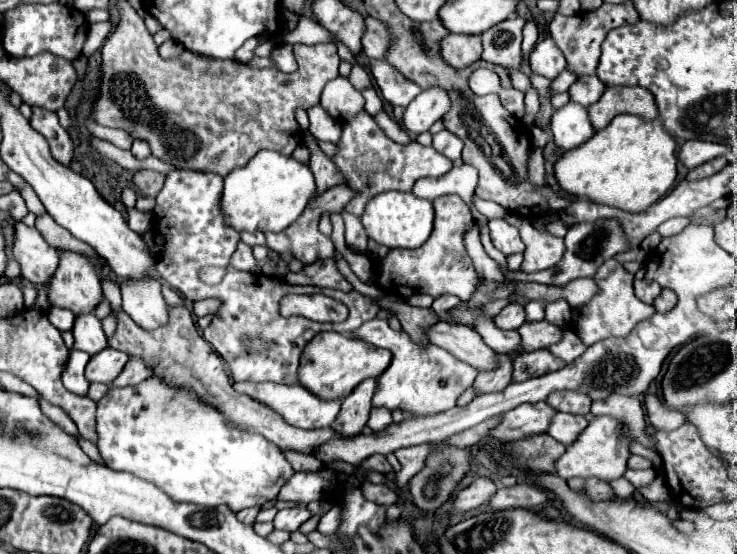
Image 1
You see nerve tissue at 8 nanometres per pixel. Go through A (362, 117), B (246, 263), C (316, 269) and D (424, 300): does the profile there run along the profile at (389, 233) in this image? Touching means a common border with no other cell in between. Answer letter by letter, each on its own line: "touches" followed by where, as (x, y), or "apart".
A: touches (379, 194)
B: apart
C: apart
D: apart

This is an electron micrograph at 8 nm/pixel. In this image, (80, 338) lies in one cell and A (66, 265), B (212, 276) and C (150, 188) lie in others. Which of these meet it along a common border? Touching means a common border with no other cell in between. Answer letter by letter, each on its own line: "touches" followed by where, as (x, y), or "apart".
A: touches (84, 313)
B: apart
C: apart

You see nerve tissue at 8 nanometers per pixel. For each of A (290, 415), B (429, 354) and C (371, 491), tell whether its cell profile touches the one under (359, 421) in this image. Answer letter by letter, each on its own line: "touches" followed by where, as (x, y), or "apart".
A: touches (338, 413)
B: touches (375, 392)
C: apart

